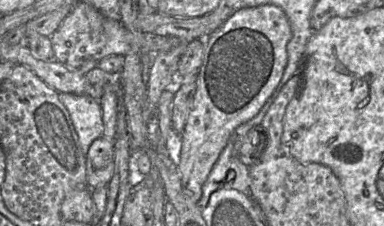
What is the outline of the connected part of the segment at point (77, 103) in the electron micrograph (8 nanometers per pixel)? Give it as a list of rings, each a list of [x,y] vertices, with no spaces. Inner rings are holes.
[[[58,93],[58,97],[68,111],[82,153],[86,155],[91,143],[103,135],[100,104],[90,95]]]

